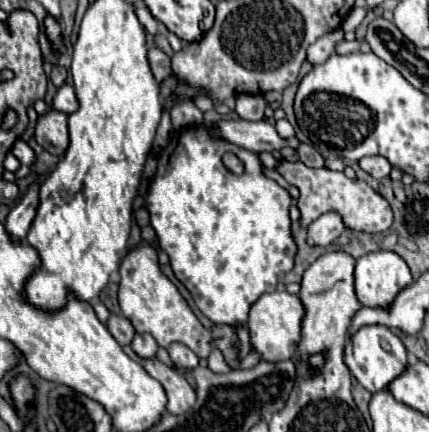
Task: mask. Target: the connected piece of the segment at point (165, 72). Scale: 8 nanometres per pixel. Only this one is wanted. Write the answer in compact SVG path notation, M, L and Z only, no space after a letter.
M147 36L147 60L149 60L151 72L153 72L157 82L163 82L171 74L171 60L169 60L169 56L155 46L151 36Z

